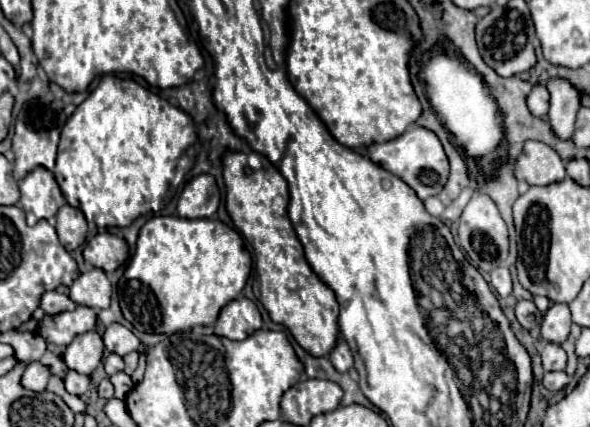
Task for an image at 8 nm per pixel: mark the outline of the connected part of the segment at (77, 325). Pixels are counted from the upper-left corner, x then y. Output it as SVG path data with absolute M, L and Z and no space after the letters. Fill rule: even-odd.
M78 305L74 311L46 317L40 321L40 335L58 347L66 347L76 335L92 331L96 327L96 313L90 307Z

